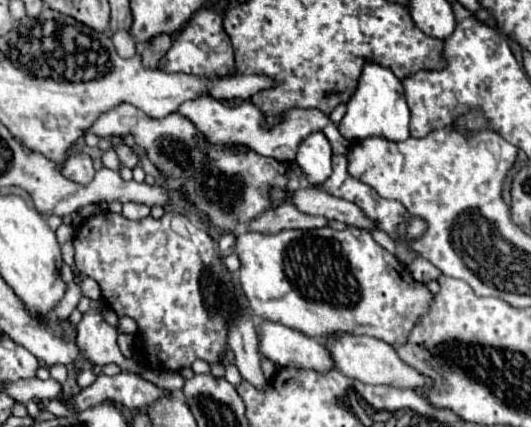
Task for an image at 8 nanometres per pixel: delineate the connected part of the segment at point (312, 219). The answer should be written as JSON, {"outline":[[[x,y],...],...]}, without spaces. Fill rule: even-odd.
{"outline":[[[287,202],[287,204],[279,206],[279,208],[265,210],[257,220],[253,220],[249,224],[249,230],[275,234],[275,232],[285,230],[285,228],[309,230],[309,228],[323,228],[323,226],[329,226],[329,220],[325,220],[323,216],[303,214],[291,202]]]}

